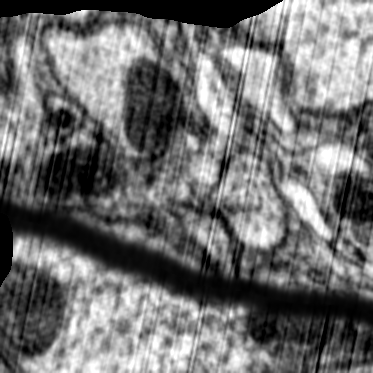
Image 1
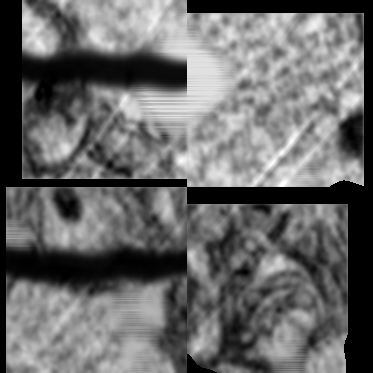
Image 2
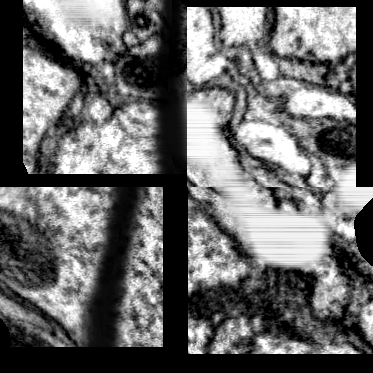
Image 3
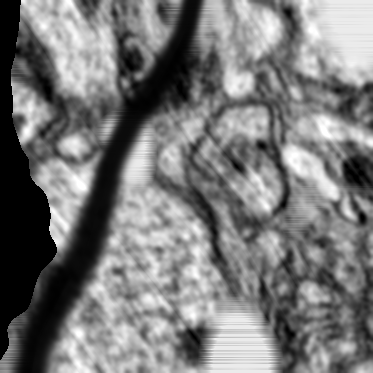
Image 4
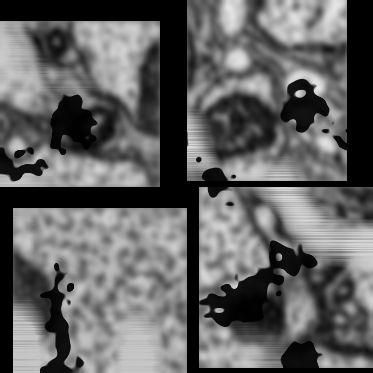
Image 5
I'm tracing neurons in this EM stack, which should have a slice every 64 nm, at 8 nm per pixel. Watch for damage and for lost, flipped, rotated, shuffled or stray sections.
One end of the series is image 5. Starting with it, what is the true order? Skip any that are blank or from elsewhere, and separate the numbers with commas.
5, 2, 4, 3, 1

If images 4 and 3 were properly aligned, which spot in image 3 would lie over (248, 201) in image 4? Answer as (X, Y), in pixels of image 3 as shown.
(201, 183)

